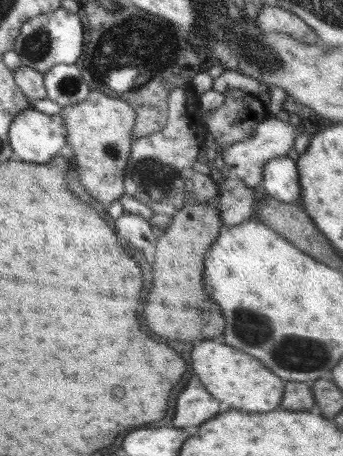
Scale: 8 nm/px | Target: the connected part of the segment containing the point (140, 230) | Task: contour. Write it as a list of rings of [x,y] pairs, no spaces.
[[[123,214],[117,221],[115,227],[123,239],[127,239],[137,251],[143,249],[147,259],[152,259],[155,252],[155,237],[151,230],[149,220],[145,220],[139,214]]]

